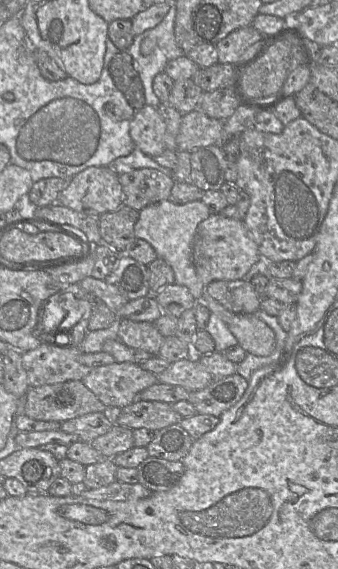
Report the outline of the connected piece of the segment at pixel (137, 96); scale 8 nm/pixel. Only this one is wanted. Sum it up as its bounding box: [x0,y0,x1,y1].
[109,50,146,111]

